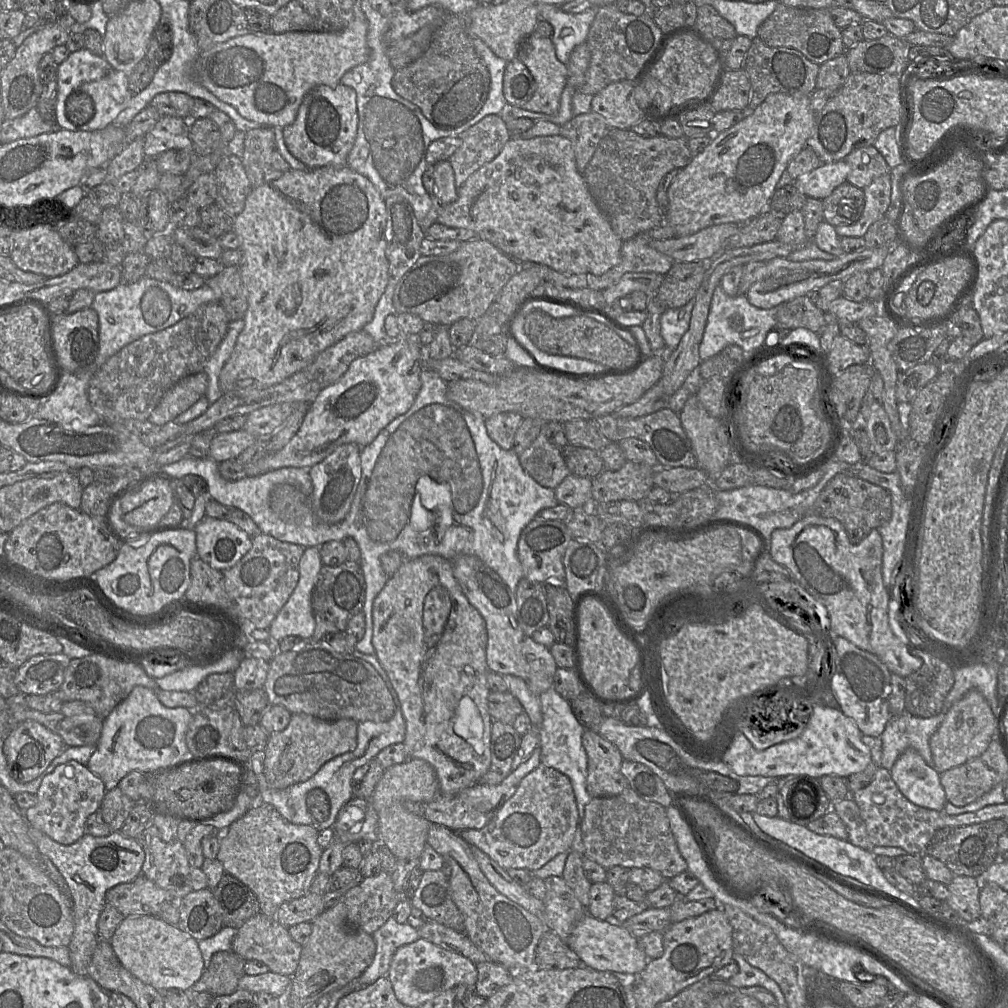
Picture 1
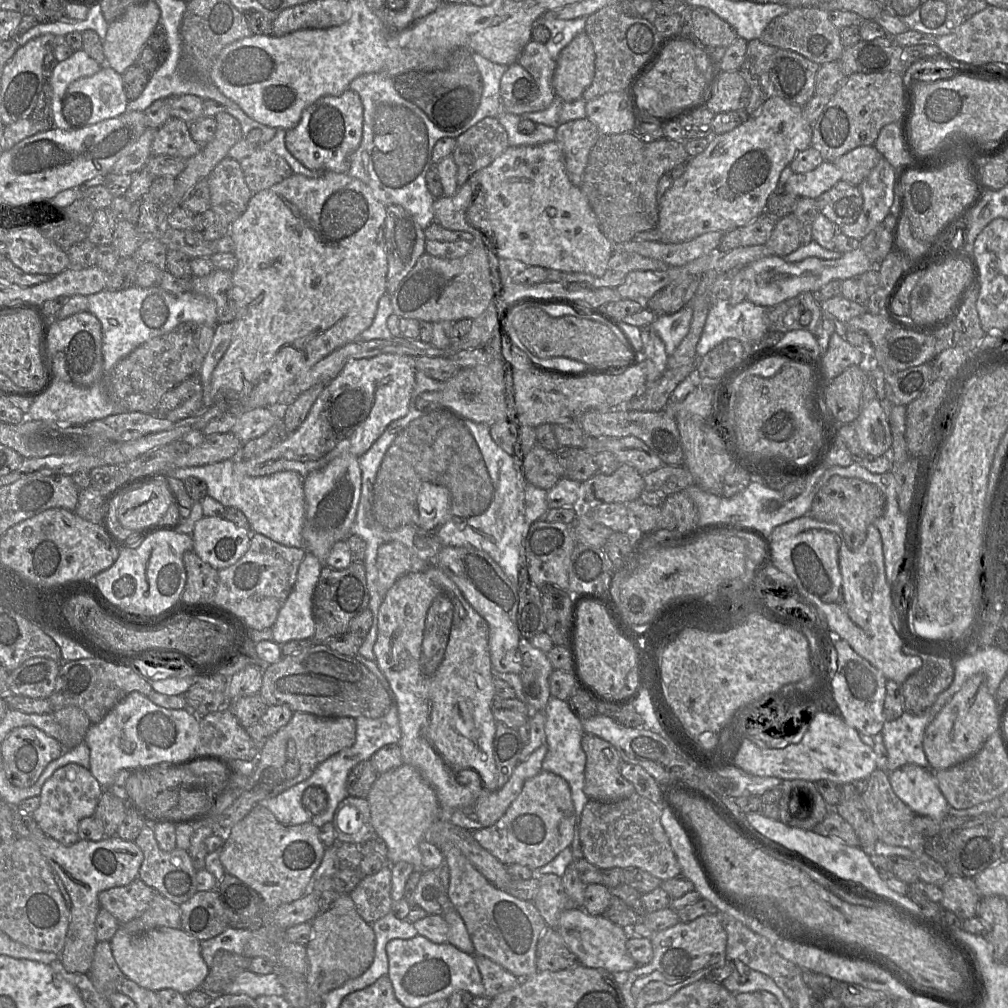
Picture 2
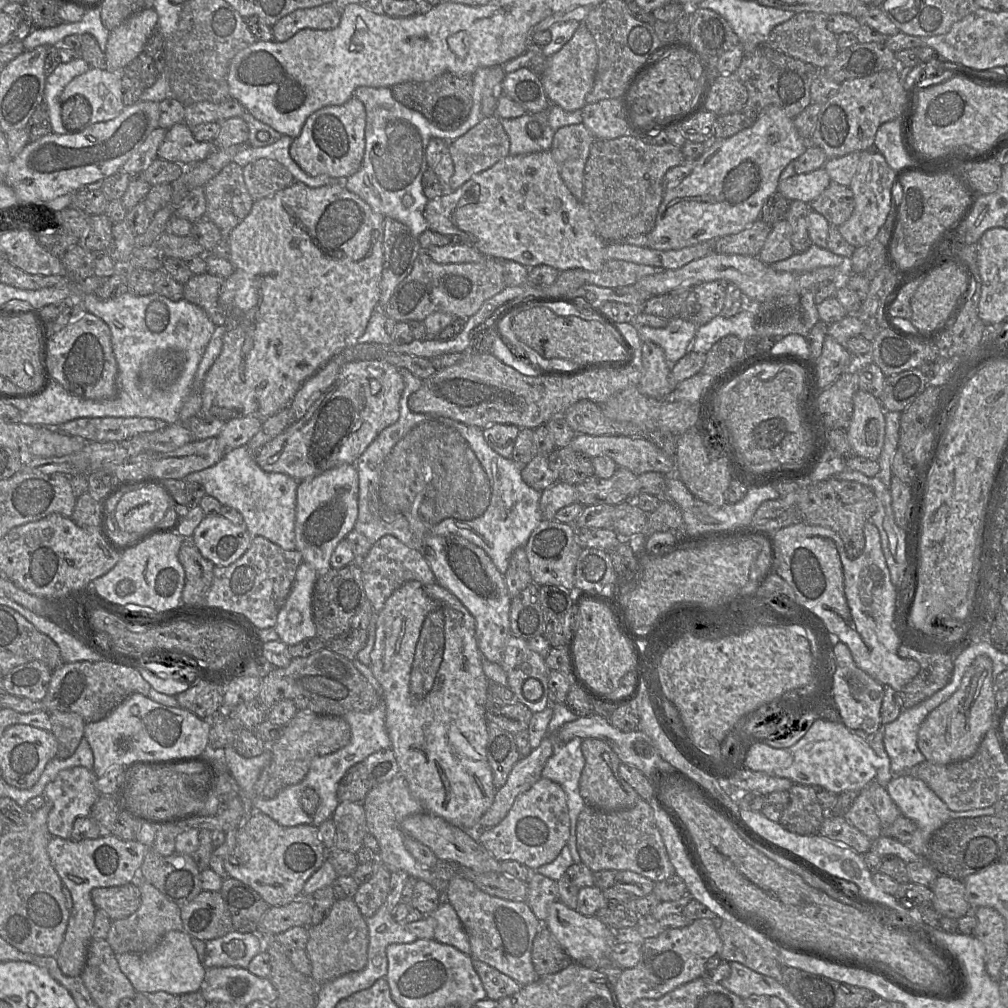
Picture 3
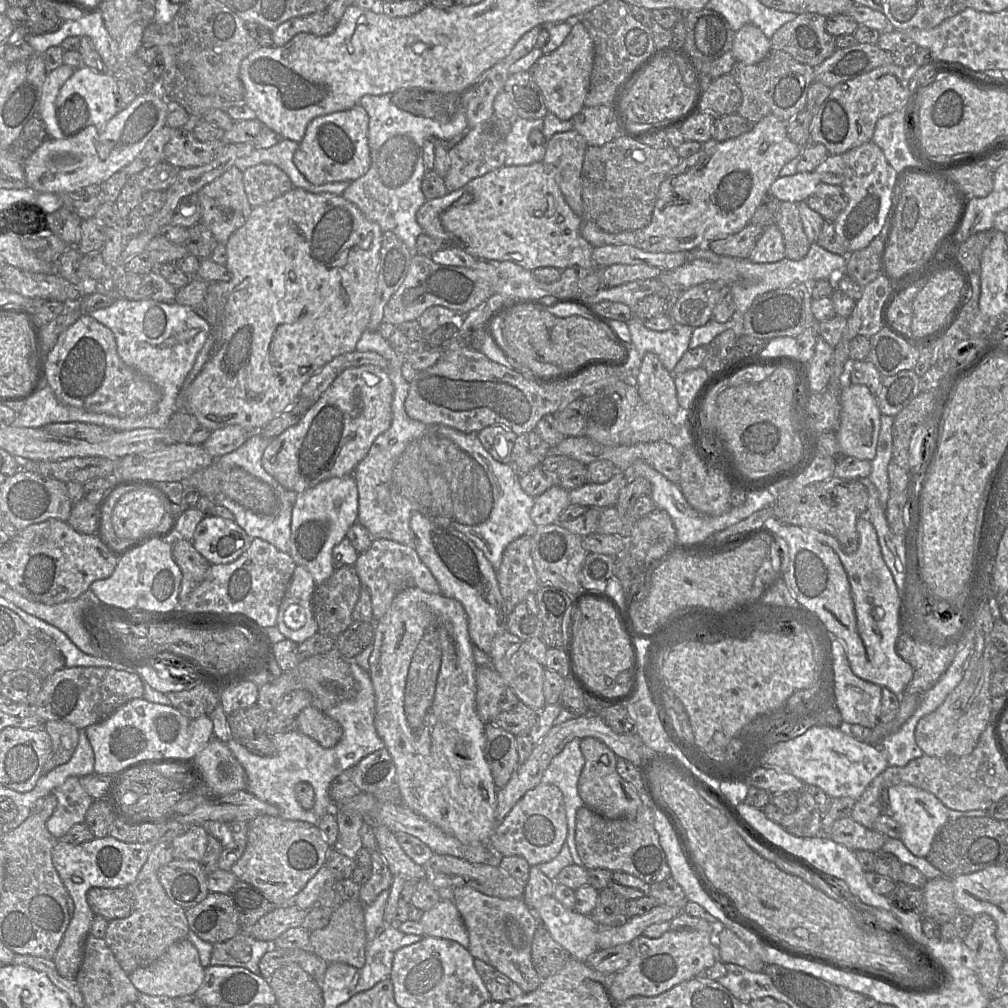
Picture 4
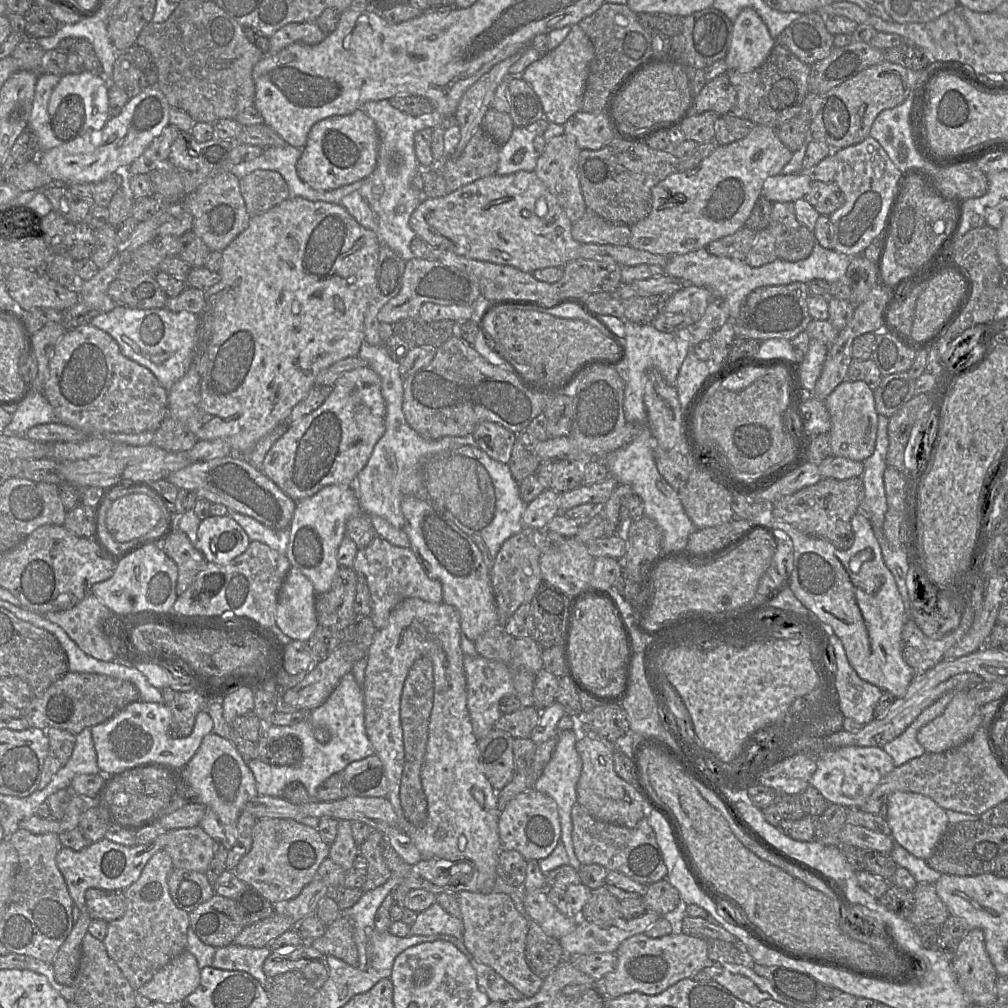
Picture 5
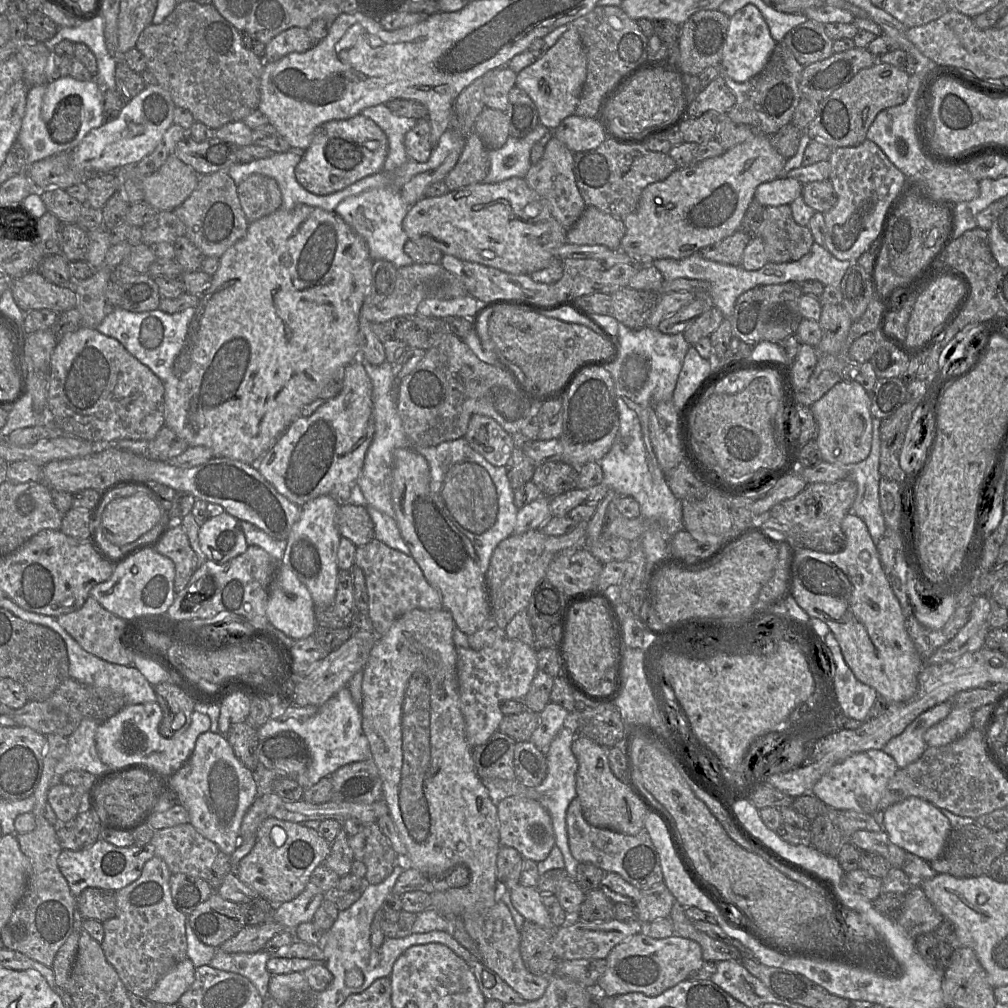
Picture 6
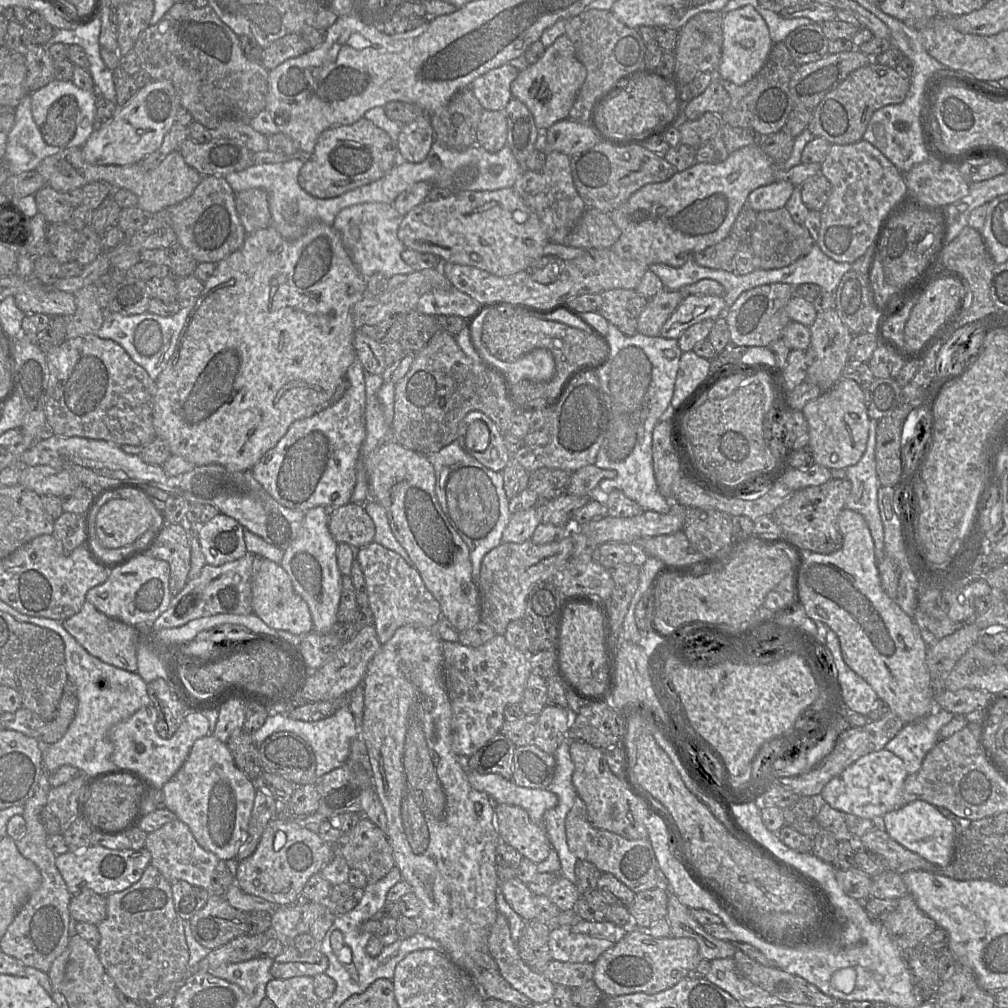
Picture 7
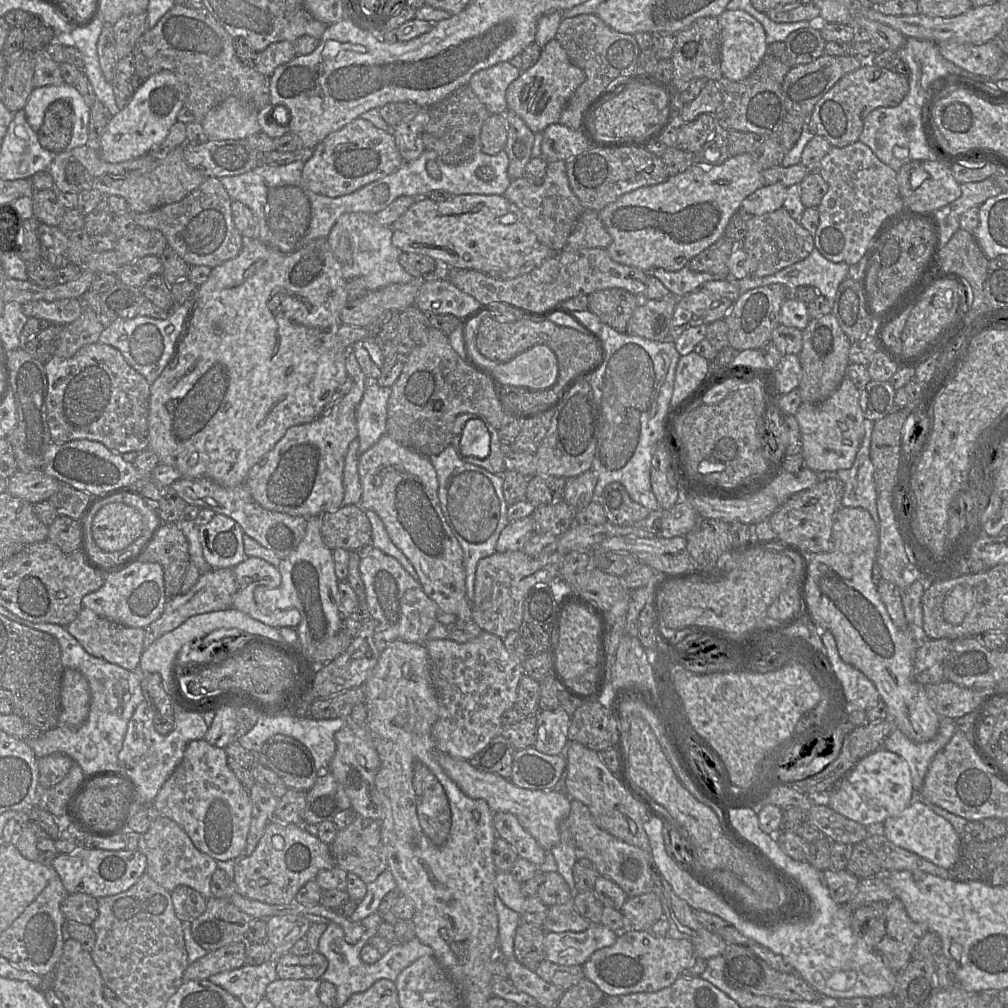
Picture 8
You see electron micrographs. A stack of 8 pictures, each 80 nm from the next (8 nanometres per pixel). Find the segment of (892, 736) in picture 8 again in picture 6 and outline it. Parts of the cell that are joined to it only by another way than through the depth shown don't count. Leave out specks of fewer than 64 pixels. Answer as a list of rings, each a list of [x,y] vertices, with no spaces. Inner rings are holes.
[[[950,701],[928,709],[908,725],[900,735],[892,738],[882,750],[895,760],[899,769],[913,763],[928,747],[923,739],[925,732],[945,719],[951,709]]]

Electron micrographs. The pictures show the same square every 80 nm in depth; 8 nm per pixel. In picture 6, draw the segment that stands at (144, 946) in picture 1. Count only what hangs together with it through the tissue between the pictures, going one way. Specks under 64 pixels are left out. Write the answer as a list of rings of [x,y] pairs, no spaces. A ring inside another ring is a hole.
[[[187,957],[164,975],[146,997],[159,1007],[177,1003],[195,980],[192,961]]]

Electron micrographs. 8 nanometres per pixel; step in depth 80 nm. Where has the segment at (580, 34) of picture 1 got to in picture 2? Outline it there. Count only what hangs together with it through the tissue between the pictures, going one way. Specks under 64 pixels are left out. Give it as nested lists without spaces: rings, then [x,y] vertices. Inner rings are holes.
[[[547,11],[542,24],[551,32],[546,47],[552,59],[557,60],[561,51],[581,32],[585,31],[587,17],[563,20],[553,17],[554,11]]]

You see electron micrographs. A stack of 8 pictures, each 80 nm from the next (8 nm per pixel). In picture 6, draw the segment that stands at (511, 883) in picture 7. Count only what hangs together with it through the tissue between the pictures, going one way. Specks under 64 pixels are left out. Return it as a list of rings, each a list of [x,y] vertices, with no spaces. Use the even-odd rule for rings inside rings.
[[[516,885],[510,890],[514,908],[527,920],[545,929],[554,930],[550,915],[542,903],[542,894],[535,887]]]

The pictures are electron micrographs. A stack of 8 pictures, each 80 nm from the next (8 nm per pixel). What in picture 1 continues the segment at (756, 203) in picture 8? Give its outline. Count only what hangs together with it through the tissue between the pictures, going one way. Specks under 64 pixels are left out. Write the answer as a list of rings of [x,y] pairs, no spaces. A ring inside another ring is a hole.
[[[844,160],[822,163],[818,168],[793,180],[792,184],[806,197],[823,200],[847,181],[849,172],[850,167]]]

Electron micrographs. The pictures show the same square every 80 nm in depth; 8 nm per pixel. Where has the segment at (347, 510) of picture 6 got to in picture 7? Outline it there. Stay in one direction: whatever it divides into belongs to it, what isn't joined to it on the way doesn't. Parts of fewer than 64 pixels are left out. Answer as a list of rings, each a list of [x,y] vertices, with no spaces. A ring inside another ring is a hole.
[[[353,502],[329,511],[328,528],[337,543],[347,543],[355,550],[373,542],[376,531],[364,504]]]

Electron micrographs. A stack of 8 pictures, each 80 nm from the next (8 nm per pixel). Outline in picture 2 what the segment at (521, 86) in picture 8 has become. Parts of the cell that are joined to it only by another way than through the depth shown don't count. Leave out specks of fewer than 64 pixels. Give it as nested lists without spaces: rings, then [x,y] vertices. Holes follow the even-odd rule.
[[[586,31],[579,33],[559,54],[553,76],[556,96],[565,102],[583,98],[595,75],[595,51]]]

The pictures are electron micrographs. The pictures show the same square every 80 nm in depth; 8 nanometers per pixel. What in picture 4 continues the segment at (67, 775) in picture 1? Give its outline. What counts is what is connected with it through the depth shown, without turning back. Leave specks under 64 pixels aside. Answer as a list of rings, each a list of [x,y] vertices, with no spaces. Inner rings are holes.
[[[69,777],[62,785],[52,791],[57,806],[46,822],[47,830],[58,840],[70,828],[85,820],[85,814],[94,799],[84,790],[80,777]]]

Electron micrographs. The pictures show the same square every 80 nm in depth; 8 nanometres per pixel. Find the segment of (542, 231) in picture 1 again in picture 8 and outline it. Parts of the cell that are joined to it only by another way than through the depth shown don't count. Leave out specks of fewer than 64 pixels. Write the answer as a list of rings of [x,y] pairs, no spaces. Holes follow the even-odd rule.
[[[463,194],[441,202],[419,198],[390,227],[392,244],[402,252],[429,256],[443,269],[472,269],[487,275],[514,266],[519,258],[538,244],[536,235],[525,225],[519,208],[504,195]]]

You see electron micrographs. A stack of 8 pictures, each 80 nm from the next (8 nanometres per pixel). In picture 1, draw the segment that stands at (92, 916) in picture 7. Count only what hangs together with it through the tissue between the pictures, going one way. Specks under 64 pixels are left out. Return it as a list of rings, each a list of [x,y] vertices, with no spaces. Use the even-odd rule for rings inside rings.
[[[140,874],[130,882],[118,884],[105,893],[106,904],[114,906],[124,917],[157,915],[163,905],[171,903],[171,894]]]

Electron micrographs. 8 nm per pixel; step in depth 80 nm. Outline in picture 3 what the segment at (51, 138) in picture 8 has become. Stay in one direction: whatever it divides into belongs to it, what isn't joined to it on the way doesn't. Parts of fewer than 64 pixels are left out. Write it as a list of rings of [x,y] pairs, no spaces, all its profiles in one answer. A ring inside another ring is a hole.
[[[83,94],[70,95],[60,104],[61,121],[67,134],[77,134],[92,125],[89,123],[93,103]]]

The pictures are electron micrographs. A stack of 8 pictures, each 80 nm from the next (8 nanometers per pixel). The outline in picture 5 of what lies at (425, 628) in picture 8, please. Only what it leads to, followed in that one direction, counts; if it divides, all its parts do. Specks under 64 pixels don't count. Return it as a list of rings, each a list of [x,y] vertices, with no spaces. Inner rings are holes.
[[[376,535],[368,546],[358,549],[354,559],[353,569],[357,573],[363,574],[367,580],[371,595],[371,618],[376,629],[382,629],[387,625],[391,611],[406,598],[415,597],[432,603],[443,602],[441,583],[438,580],[432,579],[427,574],[410,547],[403,548],[395,546],[386,539]]]

